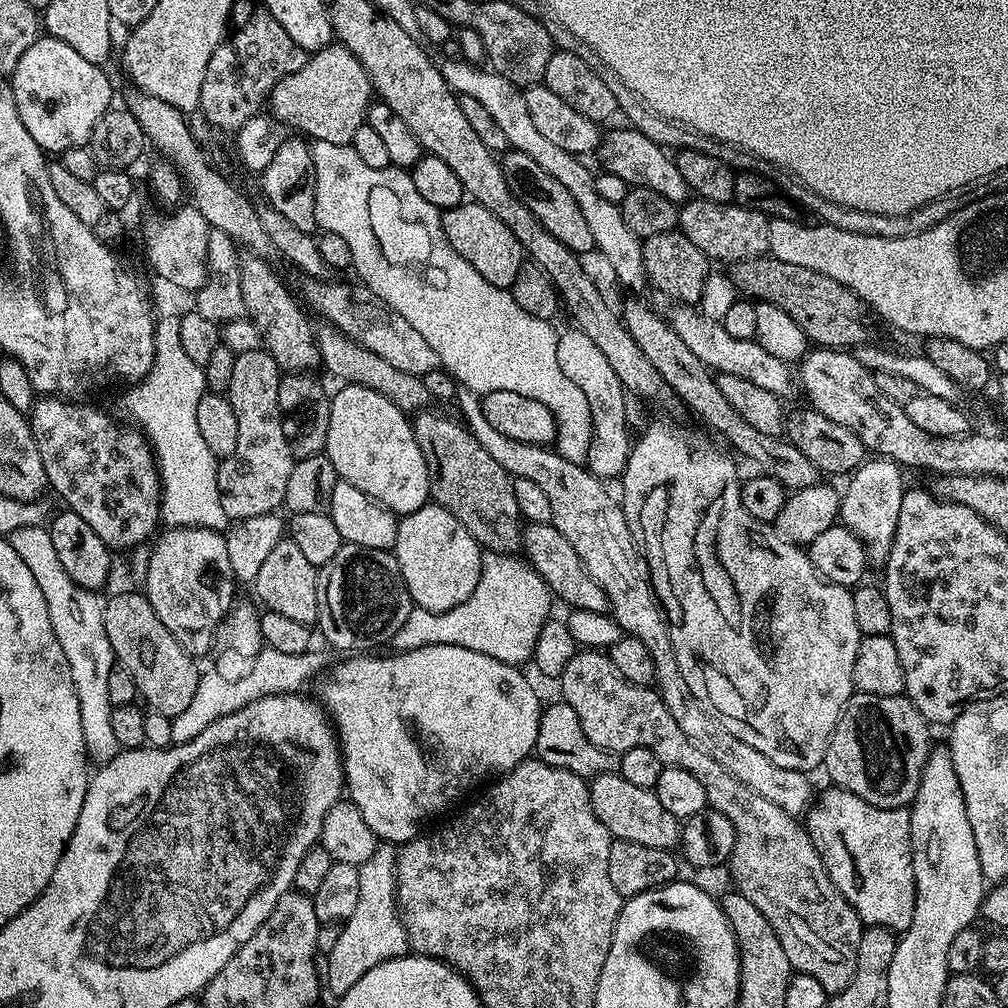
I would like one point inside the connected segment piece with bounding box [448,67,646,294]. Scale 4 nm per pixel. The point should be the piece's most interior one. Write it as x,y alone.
503,100

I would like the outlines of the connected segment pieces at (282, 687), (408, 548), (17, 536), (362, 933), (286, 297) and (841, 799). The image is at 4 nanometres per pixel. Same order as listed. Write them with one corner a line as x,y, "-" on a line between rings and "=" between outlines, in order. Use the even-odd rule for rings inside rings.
264,646
257,654
256,661
253,662
250,674
238,682
224,681
215,670
209,671
209,676
208,673
201,675
198,690
194,690
194,702
190,702
190,706
186,706
186,710
182,710
182,714
171,717
172,744
185,744
198,738
198,734
202,734
202,730
206,730
206,726
210,726
210,722
234,714
234,710
242,710
242,706
246,706
258,698
282,696
285,692
299,693
303,689
300,687
311,676
318,675
320,671
321,675
325,671
324,656
316,651
309,650
302,654
282,654
278,650
=
435,502
423,504
410,515
399,517
394,555
413,605
422,610
454,610
454,606
462,606
462,602
474,594
474,586
478,586
480,545
454,514
=
40,524
22,526
22,530
7,533
7,538
18,558
26,562
30,574
34,574
38,581
38,590
42,590
42,598
46,598
46,610
50,610
50,626
54,626
58,646
62,646
62,654
66,654
66,662
70,662
70,678
74,678
78,711
82,714
82,742
89,761
96,766
110,762
122,749
110,723
114,707
110,702
110,670
117,663
117,658
110,646
110,638
106,638
105,597
100,597
99,591
78,586
70,574
62,570
62,562
58,562
47,527
=
377,843
374,854
370,854
370,858
358,866
358,903
354,906
354,914
343,921
334,950
326,953
326,988
333,992
333,997
344,996
350,986
354,986
362,974
370,974
374,966
382,966
382,962
409,955
408,935
400,921
400,910
396,907
397,851
397,845
=
240,252
244,310
256,325
263,351
270,353
274,362
285,373
319,369
320,351
316,345
313,321
310,322
304,317
305,309
301,301
294,294
292,297
287,286
280,281
279,276
268,263
265,257
255,256
253,252
=
828,786
806,813
806,827
834,886
865,925
902,934
914,918
911,811
879,808
850,790

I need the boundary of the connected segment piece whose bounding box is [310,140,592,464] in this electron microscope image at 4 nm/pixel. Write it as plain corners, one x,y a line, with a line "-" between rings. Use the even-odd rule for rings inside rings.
312,140
310,147
316,171
316,223
321,229
324,228
323,231
327,235
337,236
342,238
342,242
346,242
351,267
353,269
356,267
357,274
361,276
359,279
362,281
363,287
378,294
378,298
382,298
382,302
386,302
386,306
398,310
398,314
402,314
402,318
406,318
406,322
410,322
410,326
414,326
414,330
418,330
418,334
422,334
422,339
431,346
434,354
438,354
440,367
449,372
459,387
468,388
477,394
493,392
494,390
514,390
518,394
526,394
526,398
534,398
534,402
542,402
546,405
556,415
556,427
559,435
568,439
557,439
554,444
555,451
570,462
584,464
587,452
590,450
592,436
590,407
578,386
573,387
569,380
565,380
564,376
561,376
560,372
557,371
555,356
553,356
553,345
558,335
557,329
552,329
553,325
549,321
534,318
534,314
526,314
526,310
522,310
522,306
518,306
518,302
514,302
509,289
499,288
486,282
486,278
482,278
482,274
478,274
478,270
474,270
474,266
470,266
470,262
466,262
466,258
462,258
462,254
458,254
458,250
454,250
454,246
450,246
450,242
446,242
446,234
442,230
442,222
440,221
441,209
430,206
430,202
426,202
426,198
422,198
422,194
418,194
418,190
414,190
412,177
405,169
391,166
387,168
366,166
366,162
362,162
362,158
358,158
358,154
354,154
354,150
347,144

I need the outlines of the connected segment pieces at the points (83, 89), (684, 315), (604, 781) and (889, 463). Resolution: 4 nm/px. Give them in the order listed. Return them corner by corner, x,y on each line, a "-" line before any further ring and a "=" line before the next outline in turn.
47,34
37,38
30,50
18,58
18,66
10,77
18,118
22,118
22,126
45,153
59,154
87,145
94,122
114,104
112,84
104,71
101,65
86,62
66,42
58,42
58,38
=
676,306
672,313
667,313
666,319
671,324
673,330
690,346
693,354
698,354
706,367
712,369
713,373
734,374
740,378
746,378
748,382
754,382
754,386
761,387
762,390
770,390
770,394
781,398
788,398
794,388
794,372
790,369
789,361
782,358
774,358
774,354
769,354
762,350
762,346
757,340
739,340
733,338
731,334
726,334
726,330
721,326
720,321
706,318
703,314
692,306
=
615,771
591,777
588,793
598,822
602,822
602,826
606,826
608,833
615,839
669,850
679,845
681,821
674,814
670,814
670,810
666,810
662,802
658,802
653,789
633,786
620,776
619,771
=
868,458
847,477
848,485
842,488
839,523
849,528
860,539
873,565
882,566
890,558
890,546
894,546
894,530
898,530
898,510
902,510
902,498
906,491
905,473
901,465
887,458

